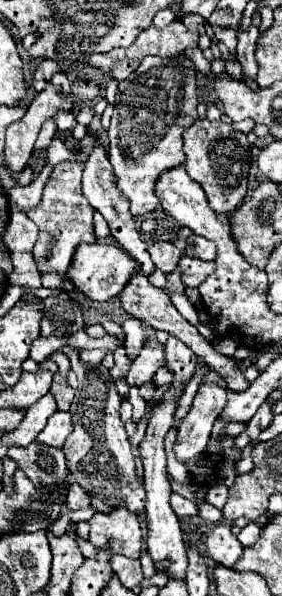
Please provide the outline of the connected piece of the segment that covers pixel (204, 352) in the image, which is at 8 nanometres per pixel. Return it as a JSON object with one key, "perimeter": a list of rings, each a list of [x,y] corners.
{"perimeter":[[[140,273],[134,275],[134,277],[130,279],[126,291],[120,293],[120,301],[122,301],[122,307],[126,309],[128,315],[138,317],[138,319],[142,319],[146,325],[150,325],[150,327],[154,327],[154,329],[160,329],[160,331],[168,331],[168,333],[172,333],[174,337],[178,337],[180,341],[184,341],[200,359],[204,359],[214,371],[218,371],[218,373],[226,379],[228,389],[232,389],[232,391],[244,391],[244,389],[248,387],[248,381],[244,379],[244,373],[242,373],[232,361],[228,361],[222,353],[218,353],[218,351],[198,333],[198,329],[196,329],[194,325],[188,323],[188,321],[178,313],[178,309],[176,309],[174,303],[170,301],[170,297],[168,297],[162,289],[154,287],[154,285],[148,281],[146,275],[140,275]]]}

